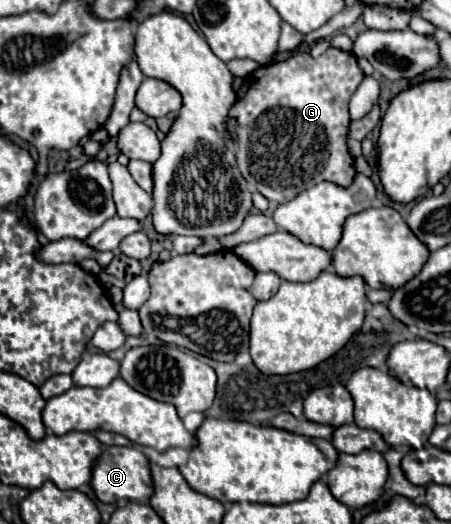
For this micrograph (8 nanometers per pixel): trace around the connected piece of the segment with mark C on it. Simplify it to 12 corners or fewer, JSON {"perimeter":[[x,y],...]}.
{"perimeter":[[105,447],[91,485],[103,503],[149,501],[139,447]]}

